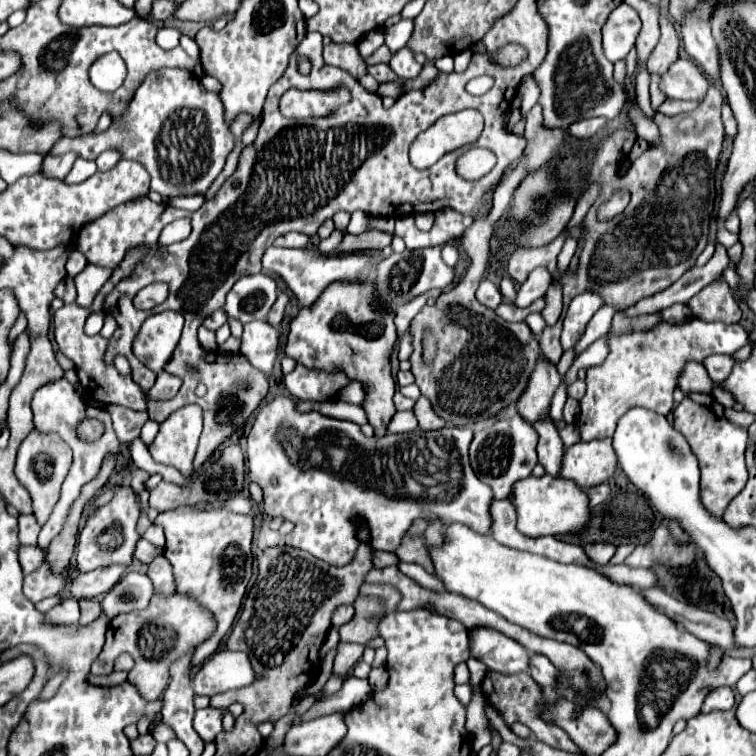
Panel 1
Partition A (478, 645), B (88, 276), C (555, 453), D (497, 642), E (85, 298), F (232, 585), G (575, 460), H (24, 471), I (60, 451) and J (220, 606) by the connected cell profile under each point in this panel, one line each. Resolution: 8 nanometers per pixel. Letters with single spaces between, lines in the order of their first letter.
A D
B E
C
F J
G
H I

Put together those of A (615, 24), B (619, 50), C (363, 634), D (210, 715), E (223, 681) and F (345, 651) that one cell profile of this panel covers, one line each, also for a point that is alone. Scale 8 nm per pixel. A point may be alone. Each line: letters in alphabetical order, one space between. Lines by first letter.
A B
C
D
E
F

